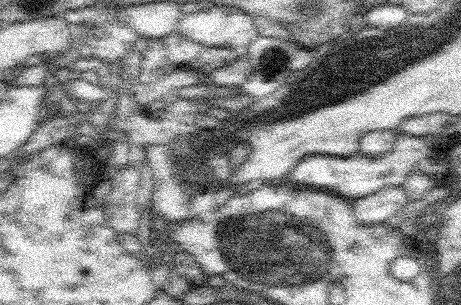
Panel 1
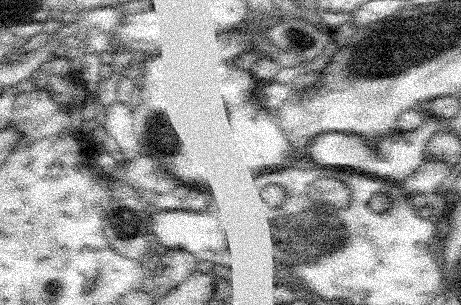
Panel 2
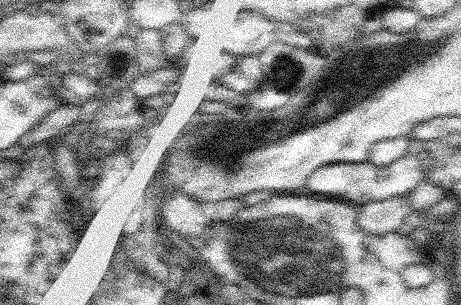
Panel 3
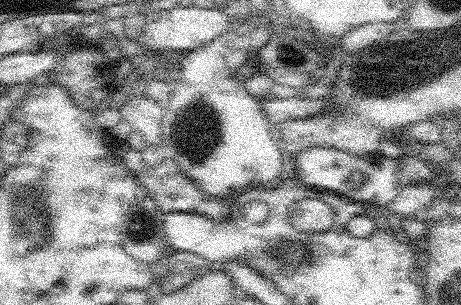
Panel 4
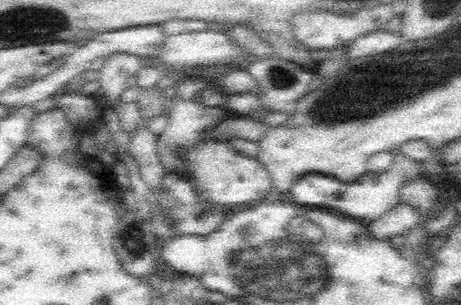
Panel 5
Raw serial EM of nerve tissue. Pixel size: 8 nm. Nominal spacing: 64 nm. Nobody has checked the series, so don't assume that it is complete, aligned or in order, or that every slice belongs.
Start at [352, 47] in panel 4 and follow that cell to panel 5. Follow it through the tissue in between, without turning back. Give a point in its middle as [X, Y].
[382, 43]

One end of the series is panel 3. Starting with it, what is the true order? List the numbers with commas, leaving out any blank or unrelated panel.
3, 1, 5, 2, 4

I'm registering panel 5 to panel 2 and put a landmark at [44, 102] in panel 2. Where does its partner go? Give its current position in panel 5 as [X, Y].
[53, 125]

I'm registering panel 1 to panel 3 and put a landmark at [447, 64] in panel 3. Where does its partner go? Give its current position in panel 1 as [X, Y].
[439, 60]

